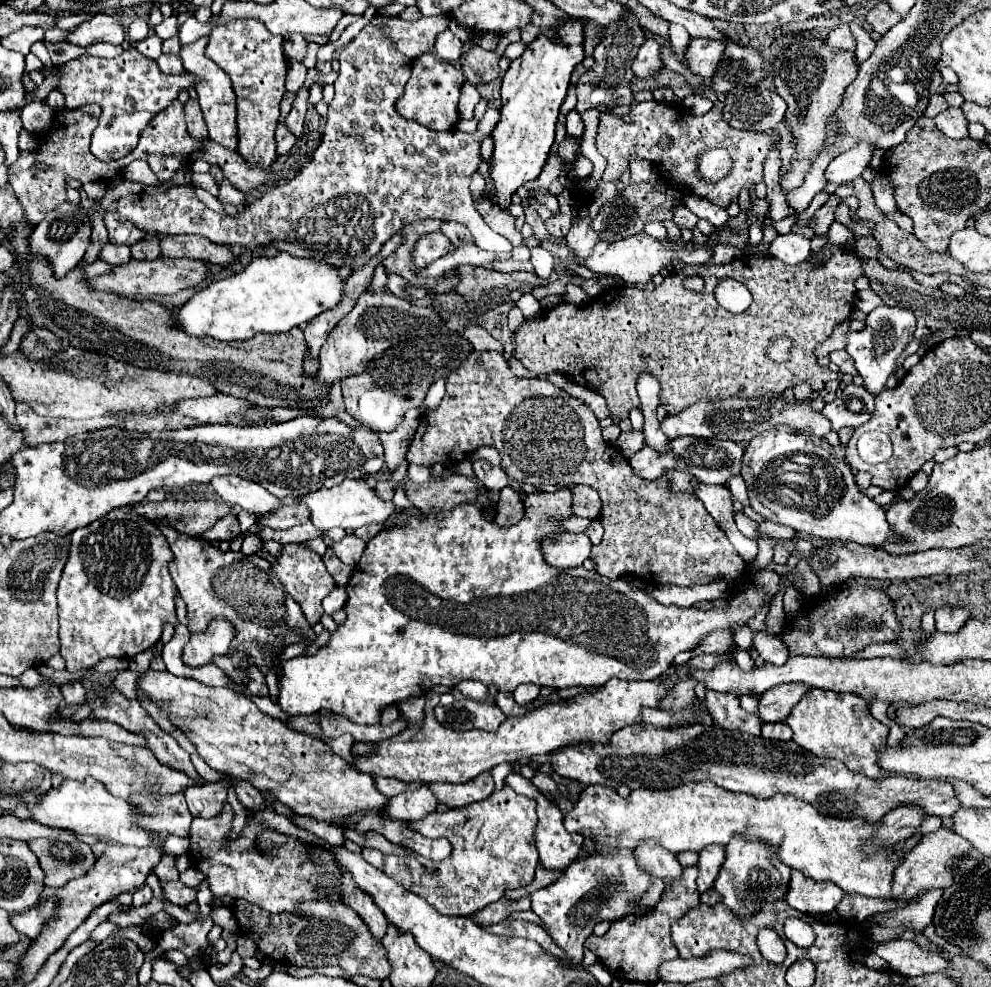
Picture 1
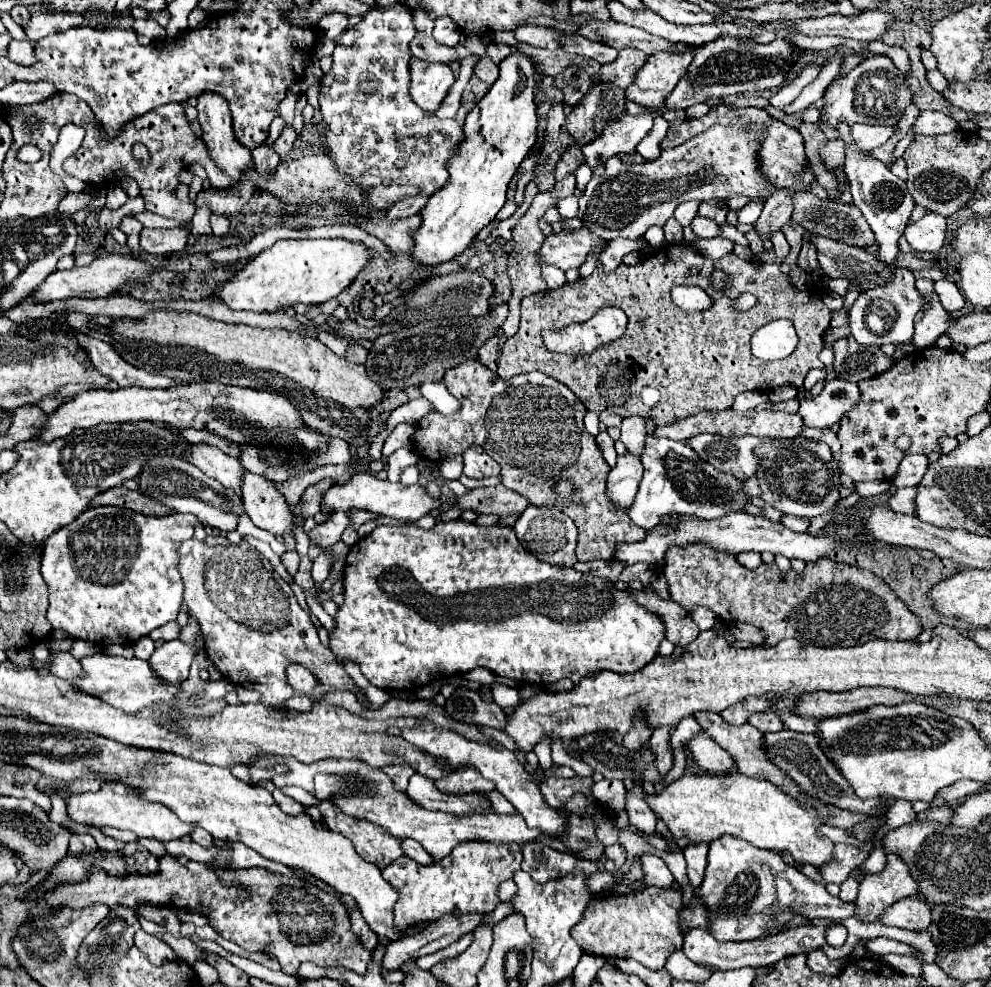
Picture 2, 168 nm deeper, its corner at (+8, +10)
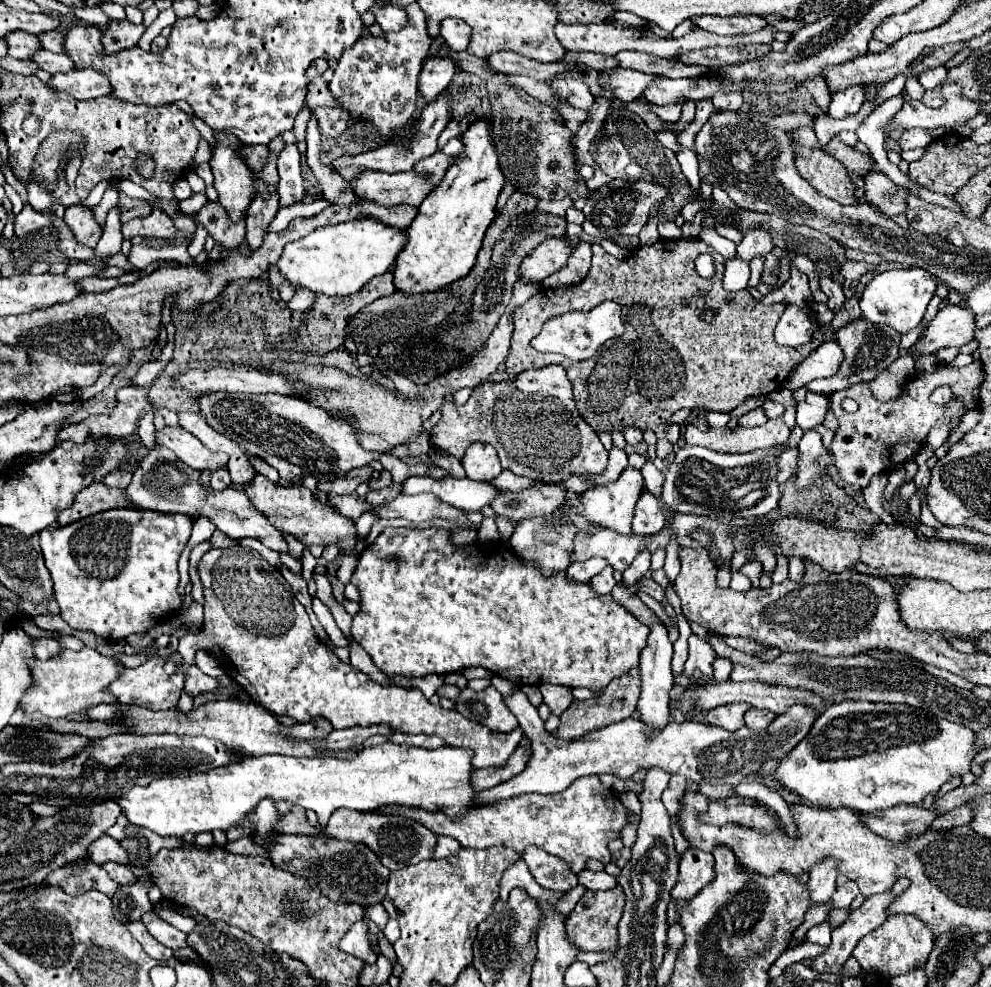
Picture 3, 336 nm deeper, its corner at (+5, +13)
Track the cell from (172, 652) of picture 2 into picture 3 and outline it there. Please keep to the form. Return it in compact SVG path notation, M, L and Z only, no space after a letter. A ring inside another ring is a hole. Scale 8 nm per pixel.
M153 655L151 659L147 659L143 665L135 667L135 669L125 667L121 671L121 677L117 677L117 681L111 683L109 689L105 689L105 691L115 695L117 705L141 705L141 707L153 709L153 711L171 709L173 705L177 705L181 691L183 691L183 669L177 667L177 671L167 677L167 673L163 671L163 665L165 665L165 659L159 655Z

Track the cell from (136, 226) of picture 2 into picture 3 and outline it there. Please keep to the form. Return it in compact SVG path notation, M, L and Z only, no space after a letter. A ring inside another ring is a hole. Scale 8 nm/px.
M119 191L119 203L117 205L119 205L119 211L121 211L121 215L119 215L121 223L127 223L127 221L135 219L137 215L147 215L151 211L151 205L147 201L131 199L121 191Z

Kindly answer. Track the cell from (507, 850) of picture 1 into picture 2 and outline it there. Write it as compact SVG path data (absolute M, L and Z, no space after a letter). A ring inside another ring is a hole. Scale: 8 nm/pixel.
M488 840L462 842L450 852L450 856L446 856L438 864L430 864L430 866L422 866L422 864L416 864L412 858L400 856L398 860L394 860L394 864L382 868L384 880L390 882L400 892L400 898L398 898L396 908L394 908L396 928L402 930L402 928L408 928L408 926L418 924L418 922L436 922L440 916L450 914L450 912L490 914L498 904L498 898L496 898L498 884L512 878L514 872L520 870L520 864L522 864L522 846L520 844L494 844Z

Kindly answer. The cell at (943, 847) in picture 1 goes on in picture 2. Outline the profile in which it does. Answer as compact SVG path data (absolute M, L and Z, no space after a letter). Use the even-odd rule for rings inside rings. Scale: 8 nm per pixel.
M886 854L886 868L878 874L868 874L856 898L858 918L866 922L874 922L884 908L910 896L918 890L918 880L910 876L910 868L906 868L904 860L894 854Z

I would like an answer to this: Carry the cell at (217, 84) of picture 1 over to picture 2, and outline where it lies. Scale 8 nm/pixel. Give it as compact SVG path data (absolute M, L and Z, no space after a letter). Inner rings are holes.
M202 92L202 96L198 96L196 108L198 108L198 122L200 122L202 132L204 132L204 134L202 134L202 140L206 142L212 160L214 160L222 170L226 170L226 174L228 174L234 182L238 182L242 170L252 168L254 162L252 162L252 152L250 152L248 148L242 148L242 144L238 144L236 138L234 138L232 116L230 116L230 108L228 108L226 100L222 100L222 96L218 96L216 92Z

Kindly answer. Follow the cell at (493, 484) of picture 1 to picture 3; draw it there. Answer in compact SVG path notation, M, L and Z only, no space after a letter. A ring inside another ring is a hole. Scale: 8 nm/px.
M485 443L469 445L461 463L467 471L467 477L475 479L475 481L489 481L503 471L499 457L497 457L497 451Z

